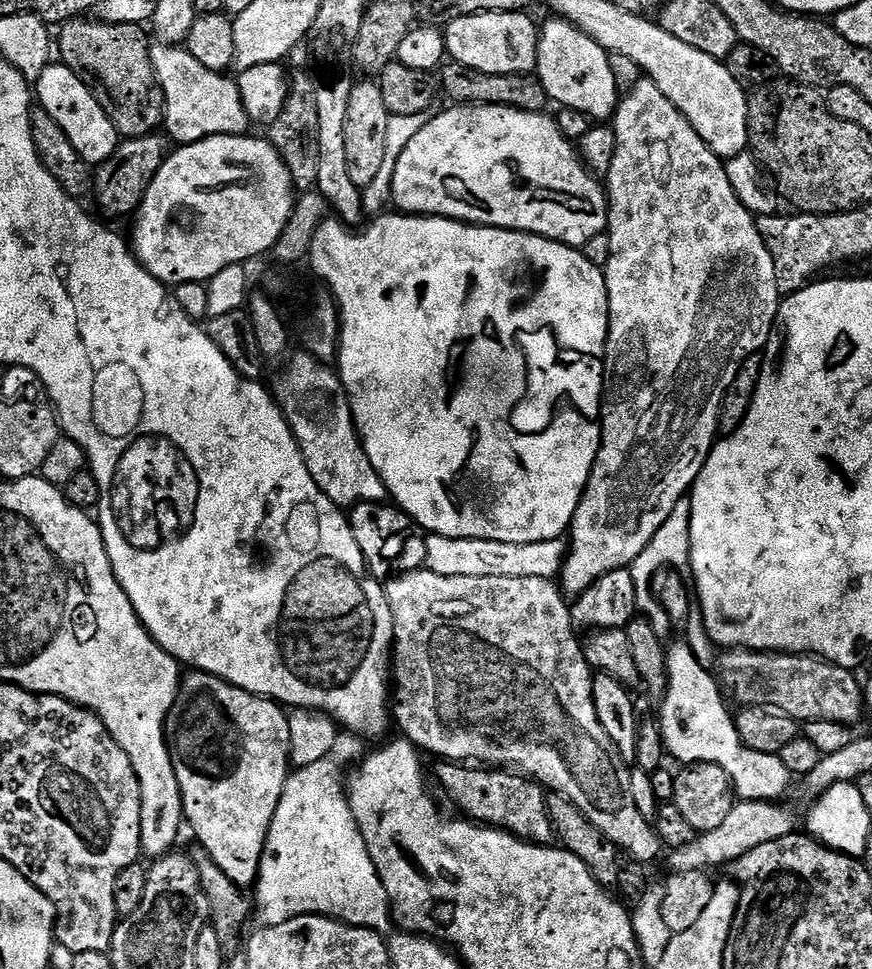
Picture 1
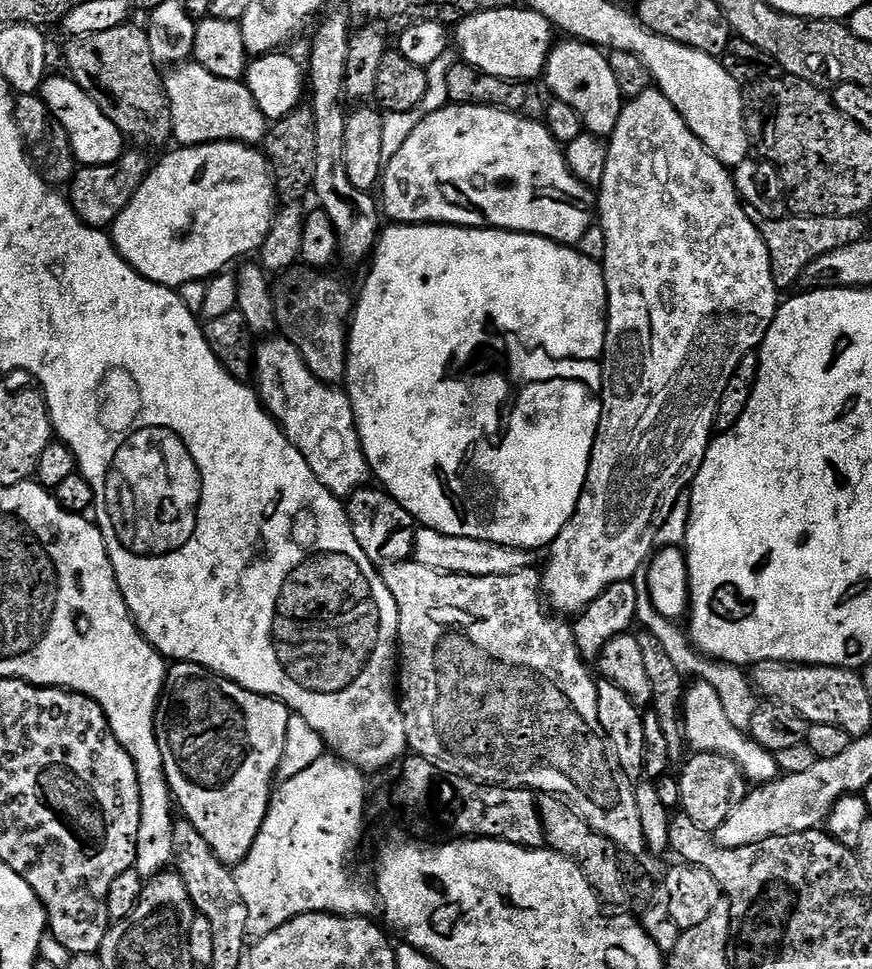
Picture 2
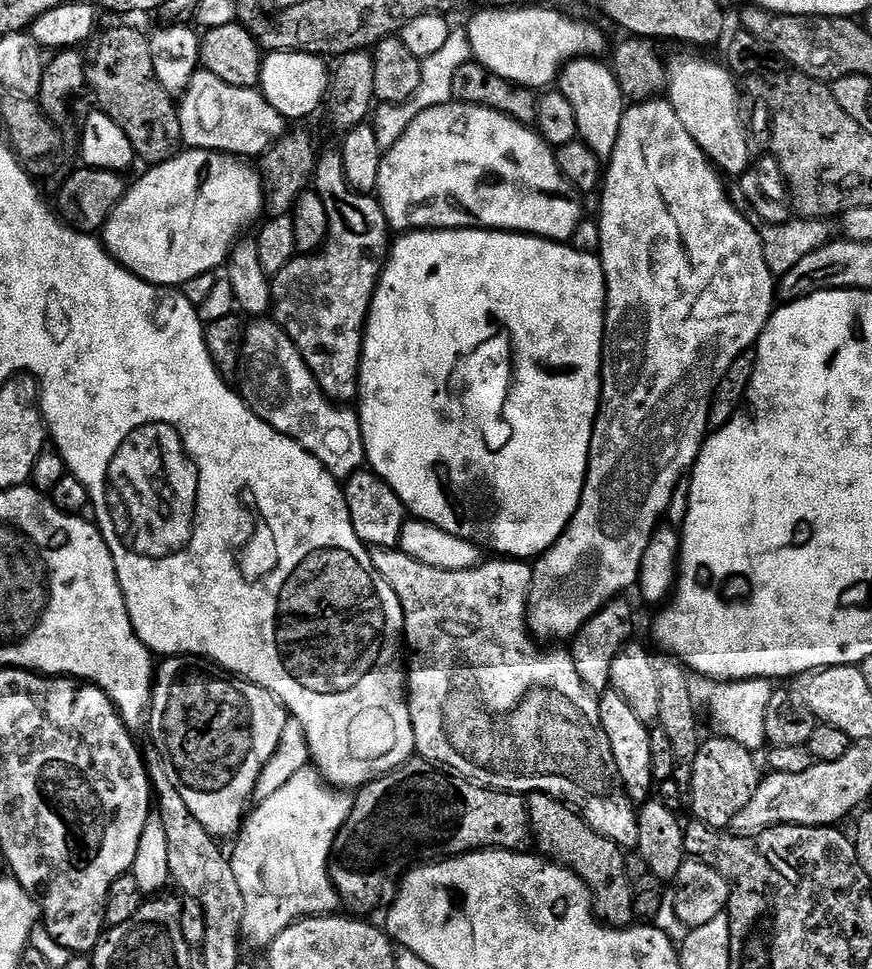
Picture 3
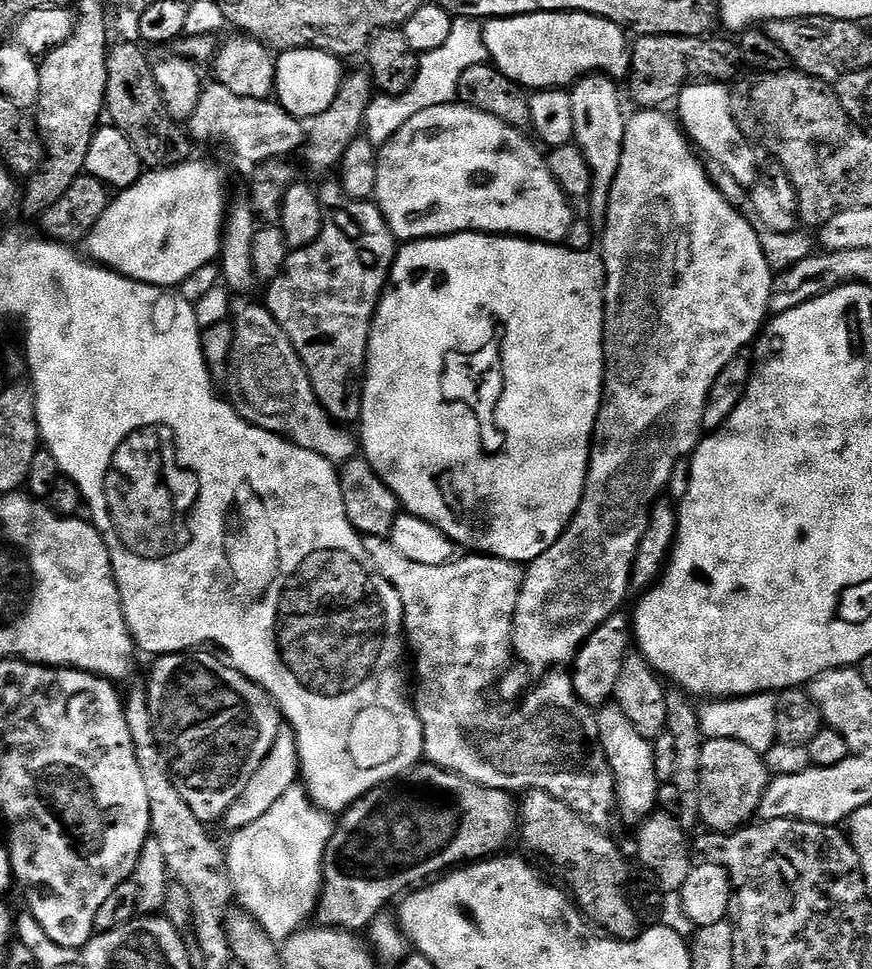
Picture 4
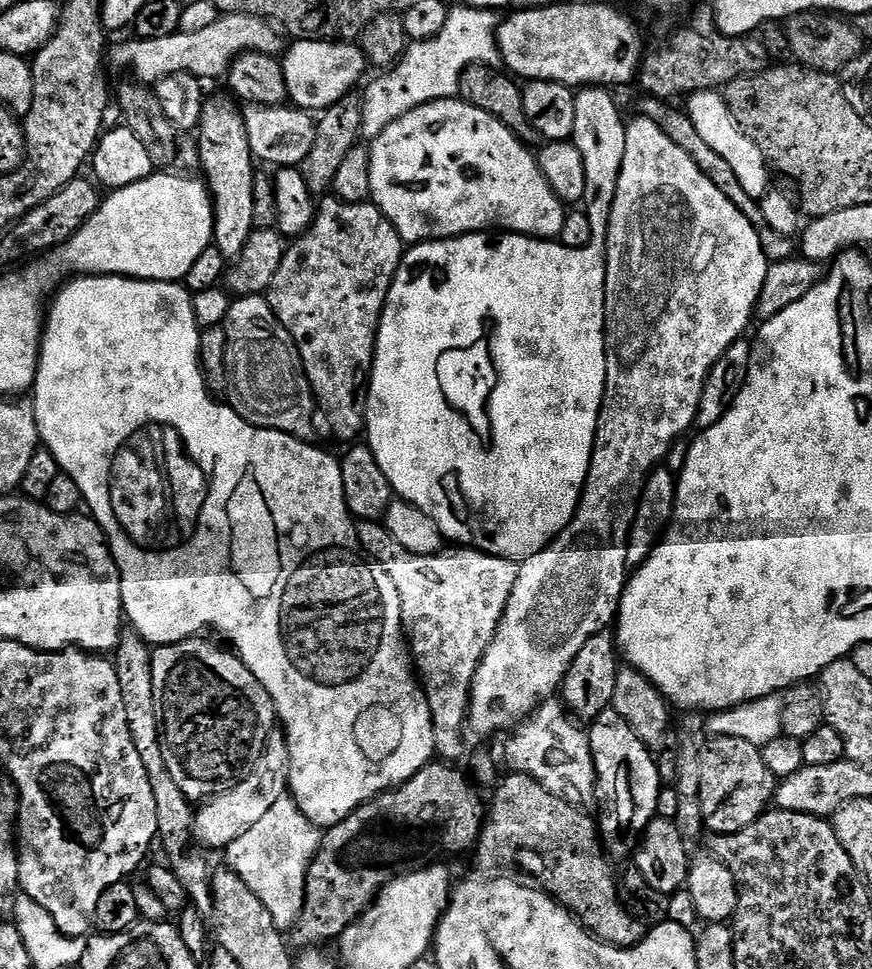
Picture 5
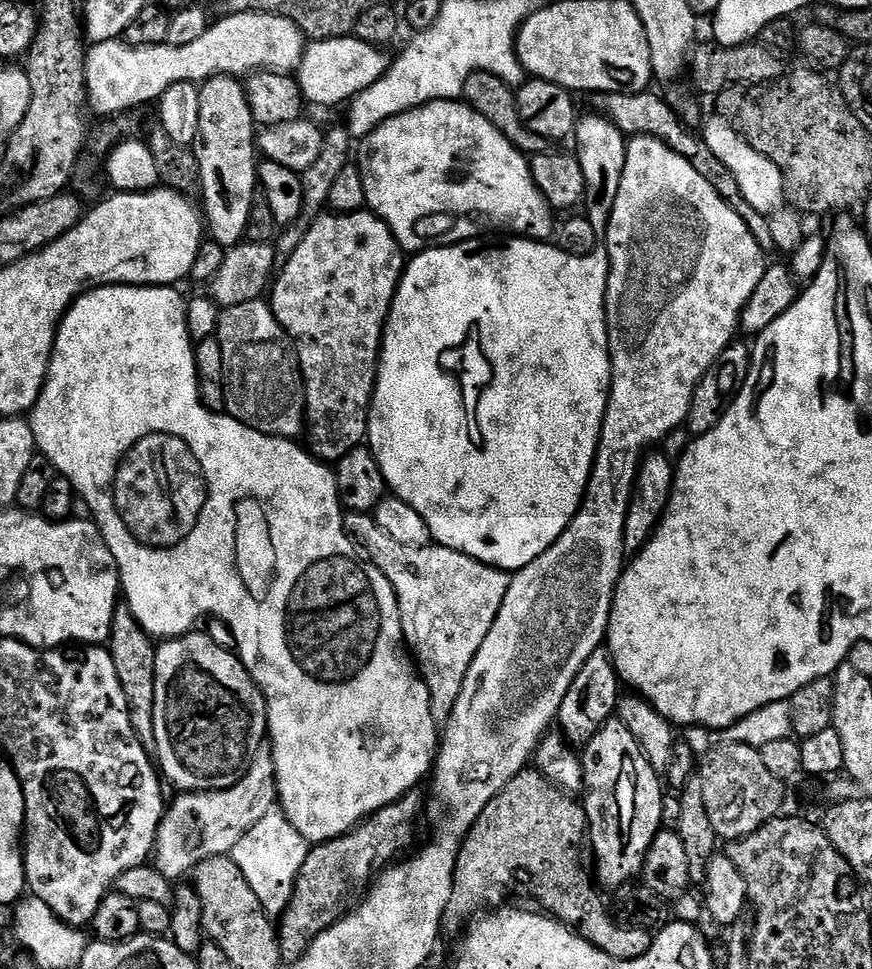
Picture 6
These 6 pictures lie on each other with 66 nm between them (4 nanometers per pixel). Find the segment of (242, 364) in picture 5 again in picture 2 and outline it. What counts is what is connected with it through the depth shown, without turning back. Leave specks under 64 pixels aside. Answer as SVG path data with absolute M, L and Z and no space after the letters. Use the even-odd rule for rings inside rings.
M264 338L255 345L254 387L264 409L283 428L288 441L304 455L318 480L335 496L347 498L369 483L368 460L360 445L347 391L320 381L308 369L292 341Z

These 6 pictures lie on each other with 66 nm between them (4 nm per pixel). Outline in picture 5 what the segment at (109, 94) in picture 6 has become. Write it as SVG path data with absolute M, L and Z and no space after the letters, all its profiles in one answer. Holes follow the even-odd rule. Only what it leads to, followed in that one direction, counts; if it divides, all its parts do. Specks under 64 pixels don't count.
M234 12L221 15L220 19L214 22L214 26L206 26L206 30L197 30L194 34L179 31L166 38L150 38L149 40L129 38L125 44L118 45L113 52L111 49L110 64L111 67L113 64L116 68L129 68L136 75L133 77L145 86L154 86L158 81L168 76L177 76L180 72L187 72L189 76L207 82L215 76L223 77L233 60L242 52L261 52L266 56L276 56L281 51L280 39L282 39L281 33L268 21L261 20L259 16L243 16Z

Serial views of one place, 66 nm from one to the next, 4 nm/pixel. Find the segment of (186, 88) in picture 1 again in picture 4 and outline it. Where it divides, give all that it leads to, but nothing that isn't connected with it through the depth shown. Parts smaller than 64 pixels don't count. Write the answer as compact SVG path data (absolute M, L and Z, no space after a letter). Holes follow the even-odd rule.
M215 80L201 87L198 106L186 128L195 141L206 142L210 138L225 141L240 159L252 166L262 161L291 157L303 147L306 131L305 125L276 101L242 98Z

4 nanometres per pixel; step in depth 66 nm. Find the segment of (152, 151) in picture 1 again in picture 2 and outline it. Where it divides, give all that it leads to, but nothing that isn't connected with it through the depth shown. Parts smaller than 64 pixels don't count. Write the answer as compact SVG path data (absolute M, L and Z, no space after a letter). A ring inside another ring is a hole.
M128 150L119 156L113 164L89 164L77 167L70 185L70 203L78 218L84 224L101 230L111 229L112 224L130 206L130 198L138 194L142 182L148 177L150 163L143 151Z

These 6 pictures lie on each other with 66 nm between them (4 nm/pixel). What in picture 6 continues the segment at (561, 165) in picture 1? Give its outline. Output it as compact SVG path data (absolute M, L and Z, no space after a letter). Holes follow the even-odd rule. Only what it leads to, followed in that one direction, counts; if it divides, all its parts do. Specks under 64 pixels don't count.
M429 100L427 104L411 108L408 112L398 114L386 122L382 122L371 132L367 138L359 145L360 160L358 167L362 174L362 186L366 186L367 207L375 212L381 220L388 224L388 229L394 234L394 238L400 243L405 253L415 254L423 252L426 248L444 248L448 244L459 244L461 240L475 240L487 230L491 224L496 224L500 232L504 234L515 234L520 238L548 242L554 236L554 209L546 202L546 198L538 190L538 186L532 177L532 166L529 157L525 153L519 152L514 145L508 141L482 114L478 114L469 104L454 100Z

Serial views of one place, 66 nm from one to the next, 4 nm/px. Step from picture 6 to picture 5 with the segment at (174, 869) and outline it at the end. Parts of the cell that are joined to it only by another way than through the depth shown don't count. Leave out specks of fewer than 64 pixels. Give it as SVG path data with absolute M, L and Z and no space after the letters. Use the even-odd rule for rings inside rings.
M273 730L264 747L264 755L258 757L254 770L249 771L240 783L221 796L201 803L195 809L192 821L192 838L201 849L227 850L250 826L255 826L268 813L270 806L288 792L288 739L283 731ZM204 847L204 848L203 848Z

